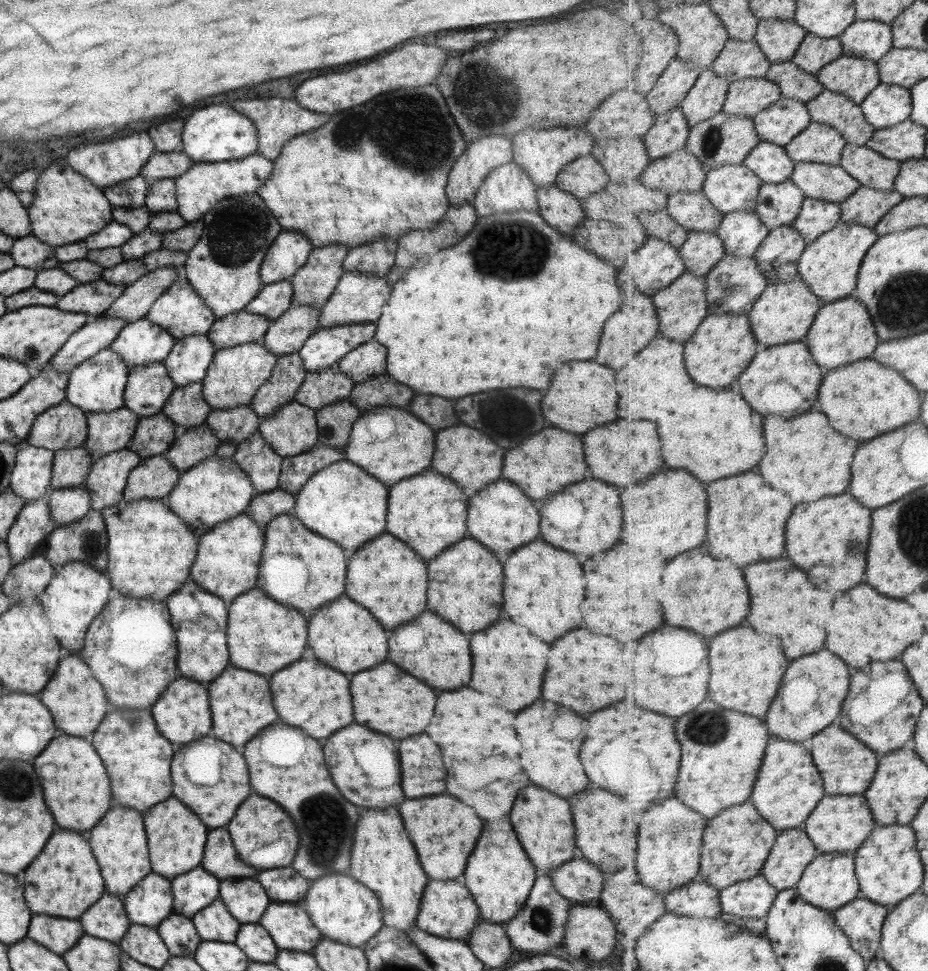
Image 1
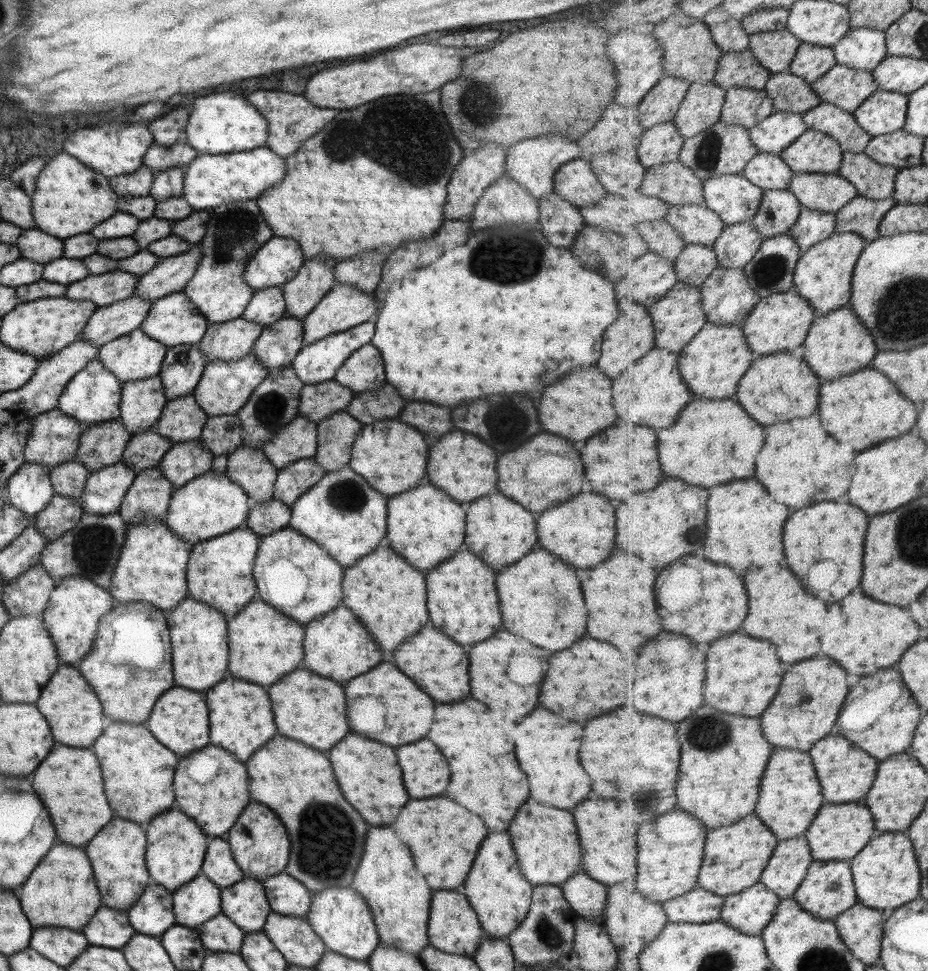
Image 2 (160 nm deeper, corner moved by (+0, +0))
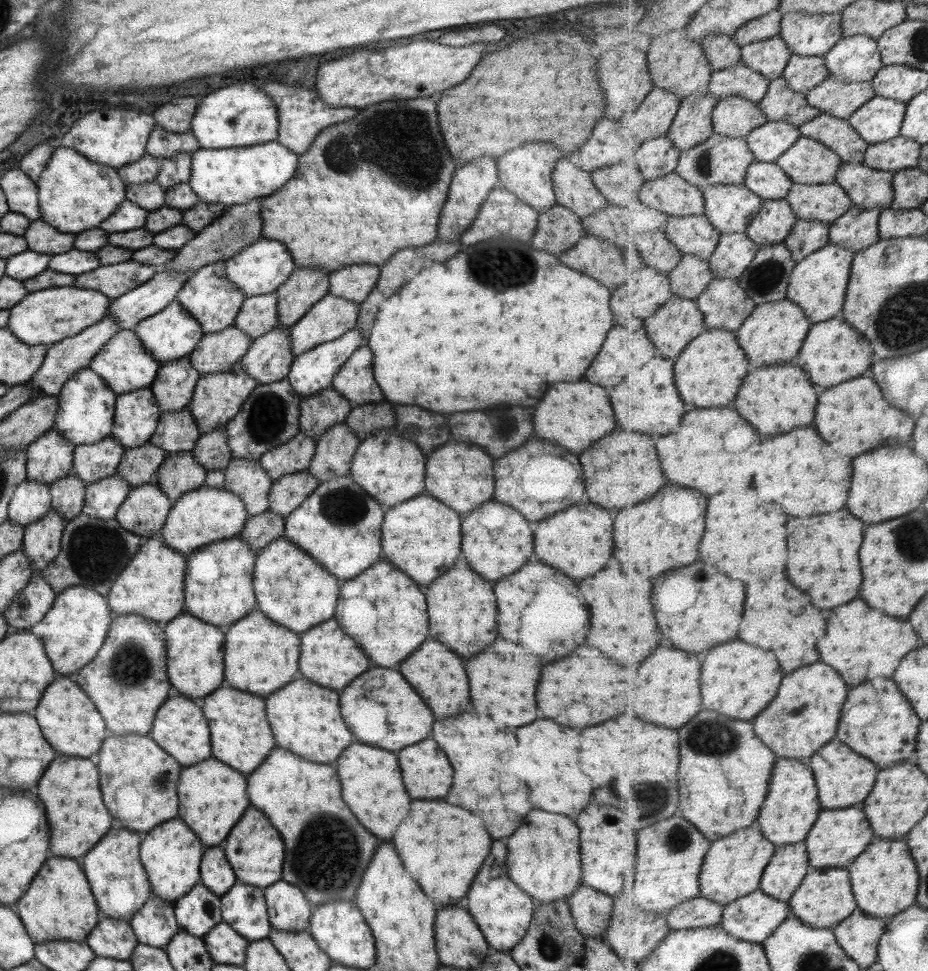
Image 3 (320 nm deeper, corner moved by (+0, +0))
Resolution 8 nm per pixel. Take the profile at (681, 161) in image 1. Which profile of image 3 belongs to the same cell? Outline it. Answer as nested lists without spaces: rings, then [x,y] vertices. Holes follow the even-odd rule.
[[[677,172],[646,181],[640,201],[670,216],[699,216],[706,212],[703,191]]]

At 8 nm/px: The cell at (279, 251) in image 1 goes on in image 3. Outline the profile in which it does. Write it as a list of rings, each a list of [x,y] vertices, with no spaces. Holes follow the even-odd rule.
[[[260,237],[224,262],[224,275],[245,297],[273,293],[295,268],[289,256],[289,251],[279,242]]]

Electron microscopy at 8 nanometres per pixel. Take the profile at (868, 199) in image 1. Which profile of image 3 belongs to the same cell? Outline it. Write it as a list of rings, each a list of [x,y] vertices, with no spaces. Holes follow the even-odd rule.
[[[853,208],[831,223],[830,242],[852,248],[858,253],[880,241],[879,219],[883,208]]]

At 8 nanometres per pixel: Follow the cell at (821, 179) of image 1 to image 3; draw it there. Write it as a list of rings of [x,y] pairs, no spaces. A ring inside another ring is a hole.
[[[795,182],[786,196],[797,218],[833,222],[849,212],[855,204],[838,183],[801,184]]]

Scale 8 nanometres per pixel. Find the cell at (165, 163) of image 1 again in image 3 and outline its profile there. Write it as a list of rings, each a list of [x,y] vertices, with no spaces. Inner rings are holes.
[[[155,124],[149,133],[145,150],[151,156],[161,160],[178,152],[193,153],[199,148],[197,139],[191,132],[172,133]]]

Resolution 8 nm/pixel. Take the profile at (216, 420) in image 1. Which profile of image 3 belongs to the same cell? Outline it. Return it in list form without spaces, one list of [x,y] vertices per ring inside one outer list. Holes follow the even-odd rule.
[[[217,427],[211,433],[200,435],[190,453],[206,471],[224,470],[230,461],[225,428]]]

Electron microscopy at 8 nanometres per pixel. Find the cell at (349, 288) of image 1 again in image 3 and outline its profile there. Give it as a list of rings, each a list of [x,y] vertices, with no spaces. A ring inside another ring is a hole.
[[[330,294],[320,298],[309,310],[288,330],[288,345],[292,352],[292,358],[303,352],[311,350],[324,342],[331,342],[351,330],[356,325],[358,305]]]

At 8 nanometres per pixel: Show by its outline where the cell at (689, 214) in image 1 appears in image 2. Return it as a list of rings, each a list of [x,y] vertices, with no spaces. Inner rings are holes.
[[[705,203],[671,206],[665,219],[679,231],[686,244],[703,246],[713,246],[727,225]]]

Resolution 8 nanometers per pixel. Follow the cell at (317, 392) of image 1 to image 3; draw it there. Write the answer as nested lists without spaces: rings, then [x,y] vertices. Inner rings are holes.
[[[323,389],[311,397],[301,397],[298,418],[299,431],[313,440],[319,439],[327,429],[343,423],[351,404],[335,390]]]

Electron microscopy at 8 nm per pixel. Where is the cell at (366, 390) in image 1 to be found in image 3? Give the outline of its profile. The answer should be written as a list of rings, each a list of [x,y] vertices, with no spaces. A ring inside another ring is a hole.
[[[383,400],[365,405],[352,406],[344,423],[355,433],[355,437],[363,441],[372,433],[381,429],[394,428],[393,404]]]

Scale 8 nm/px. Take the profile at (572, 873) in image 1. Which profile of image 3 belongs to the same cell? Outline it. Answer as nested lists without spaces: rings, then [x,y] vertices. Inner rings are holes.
[[[580,884],[565,902],[575,928],[584,938],[603,937],[610,920],[612,897]]]

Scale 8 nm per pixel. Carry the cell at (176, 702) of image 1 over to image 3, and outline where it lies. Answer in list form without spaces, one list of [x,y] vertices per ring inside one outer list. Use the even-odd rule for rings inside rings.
[[[181,696],[169,697],[159,707],[147,735],[182,767],[199,764],[210,757],[210,734],[207,734],[207,722],[201,714],[201,708]]]

